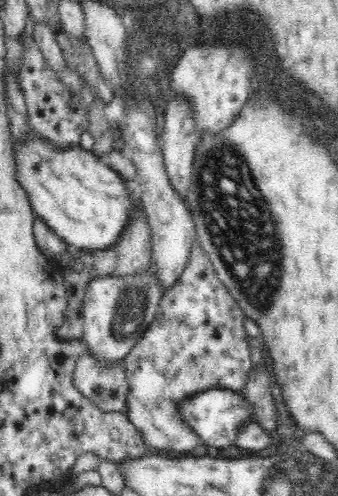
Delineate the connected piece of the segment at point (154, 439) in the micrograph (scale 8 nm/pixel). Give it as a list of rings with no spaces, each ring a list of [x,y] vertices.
[[[194,244],[184,271],[170,286],[165,288],[163,299],[159,302],[154,320],[145,328],[142,336],[133,344],[128,356],[124,357],[125,377],[128,392],[124,413],[132,426],[145,441],[146,449],[174,450],[188,452],[202,442],[195,428],[187,420],[183,408],[196,395],[211,389],[230,389],[241,392],[245,389],[254,362],[250,357],[250,338],[244,327],[246,313],[243,306],[230,294],[228,287],[218,278],[211,258],[202,247]]]

